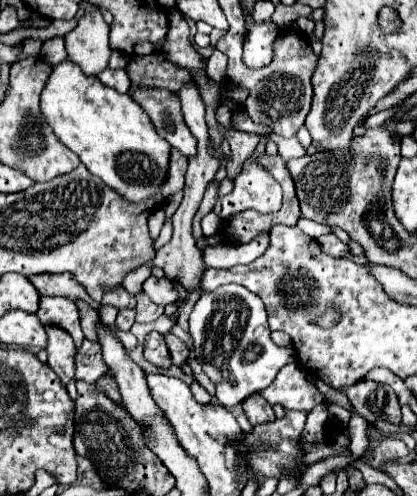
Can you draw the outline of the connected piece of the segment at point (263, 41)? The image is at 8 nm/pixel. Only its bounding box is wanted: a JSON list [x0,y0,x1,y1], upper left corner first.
[243,17,279,69]

